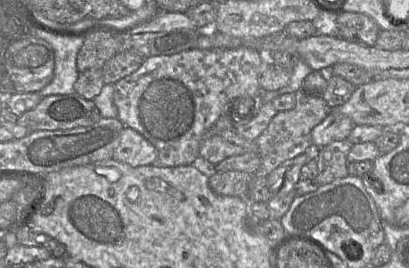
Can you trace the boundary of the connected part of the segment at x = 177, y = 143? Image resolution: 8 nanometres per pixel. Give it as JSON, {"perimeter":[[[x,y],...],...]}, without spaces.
{"perimeter":[[[249,47],[208,50],[192,48],[172,55],[149,57],[137,71],[115,83],[114,102],[118,118],[125,127],[136,130],[154,145],[157,159],[153,165],[193,165],[200,156],[202,140],[222,115],[230,114],[232,103],[240,97],[255,96],[262,92],[259,74],[264,63],[265,56]]]}

